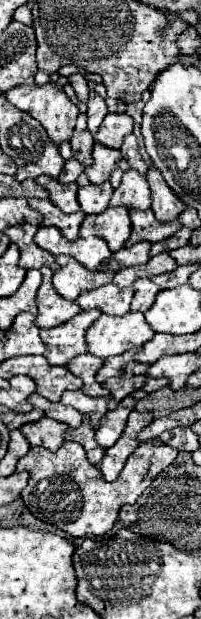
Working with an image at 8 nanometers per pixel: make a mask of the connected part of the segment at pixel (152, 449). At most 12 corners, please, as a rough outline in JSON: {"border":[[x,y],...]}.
{"border":[[144,441],[116,481],[82,445],[30,447],[26,507],[72,537],[108,533],[178,455]]}

